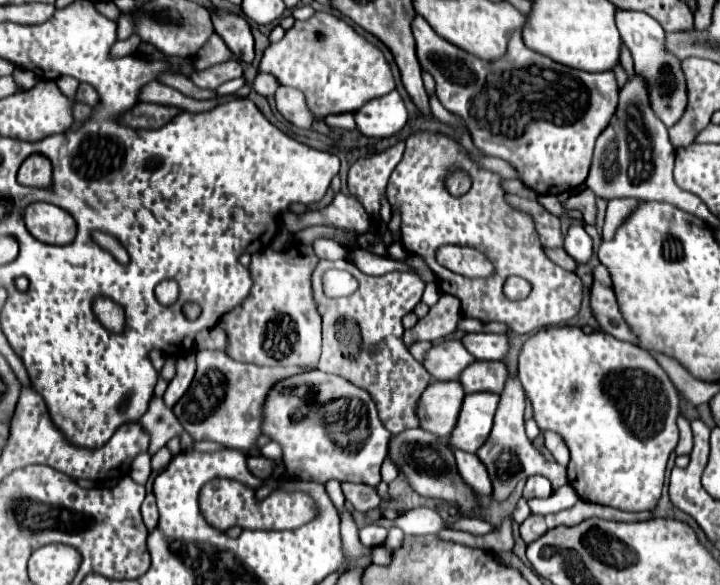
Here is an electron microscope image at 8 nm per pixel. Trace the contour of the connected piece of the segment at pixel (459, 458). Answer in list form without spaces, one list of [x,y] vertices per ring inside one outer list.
[[[451,447],[455,461],[457,461],[457,471],[461,475],[461,479],[465,479],[465,483],[477,493],[477,495],[491,495],[491,481],[489,475],[485,471],[485,465],[477,459],[477,455],[473,453],[465,453],[459,451],[455,447]]]

